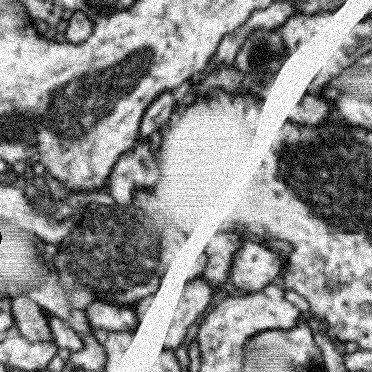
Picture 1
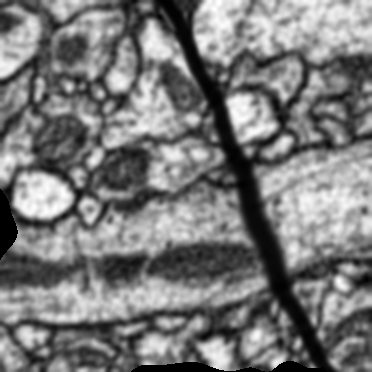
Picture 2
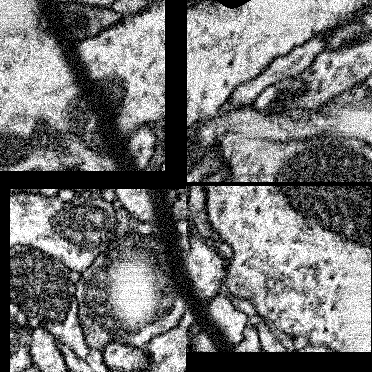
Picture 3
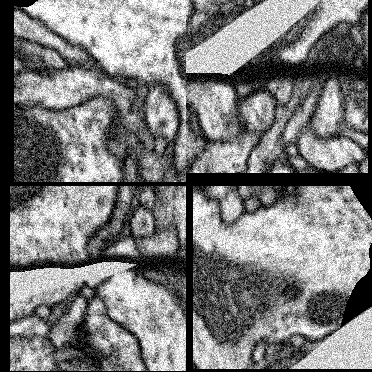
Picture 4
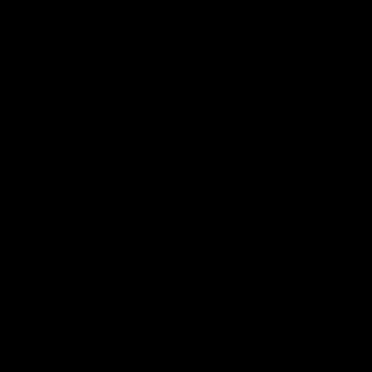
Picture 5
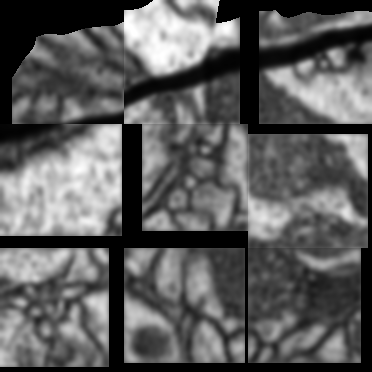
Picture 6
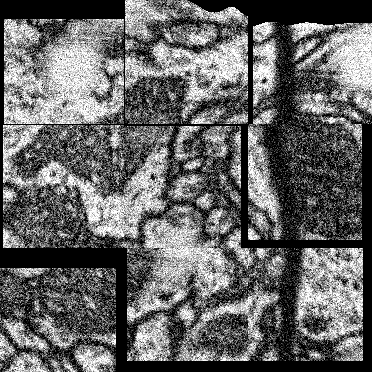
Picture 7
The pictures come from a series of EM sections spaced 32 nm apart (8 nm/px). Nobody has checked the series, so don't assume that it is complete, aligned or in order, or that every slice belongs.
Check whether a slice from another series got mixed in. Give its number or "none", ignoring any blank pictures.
2

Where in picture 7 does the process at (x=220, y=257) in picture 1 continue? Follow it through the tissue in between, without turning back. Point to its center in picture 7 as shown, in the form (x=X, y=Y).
(x=215, y=272)

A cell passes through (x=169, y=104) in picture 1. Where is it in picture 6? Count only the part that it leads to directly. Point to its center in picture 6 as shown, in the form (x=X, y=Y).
(x=210, y=129)

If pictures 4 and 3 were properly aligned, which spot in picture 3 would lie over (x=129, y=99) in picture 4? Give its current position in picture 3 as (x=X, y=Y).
(x=196, y=139)

